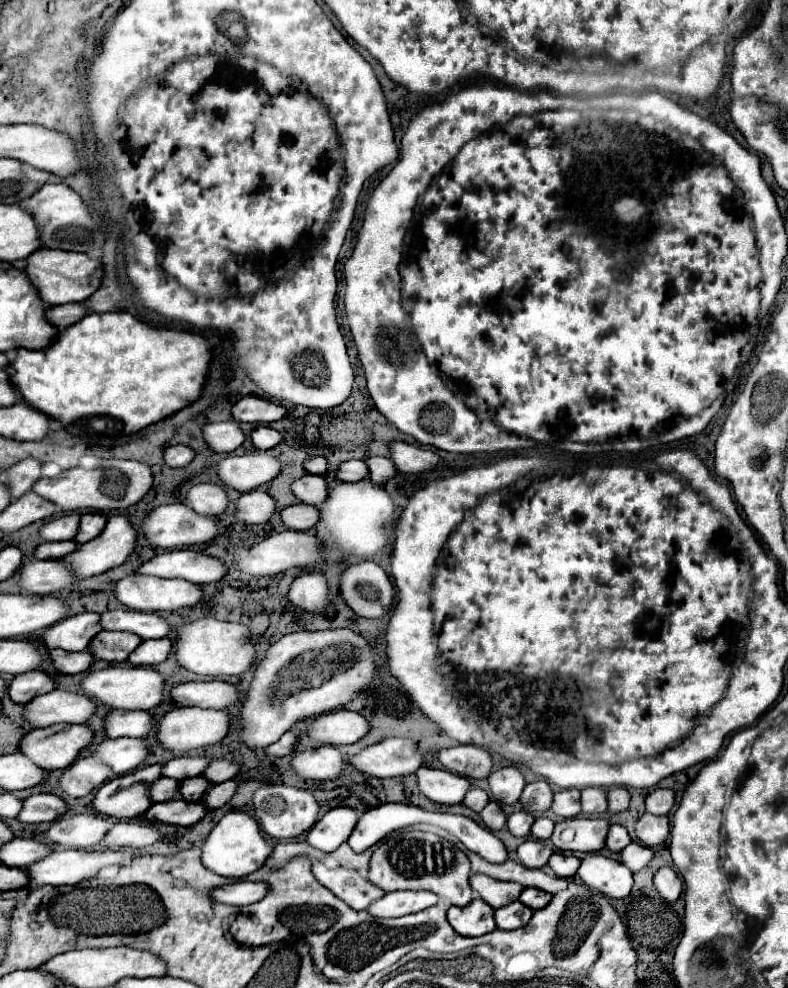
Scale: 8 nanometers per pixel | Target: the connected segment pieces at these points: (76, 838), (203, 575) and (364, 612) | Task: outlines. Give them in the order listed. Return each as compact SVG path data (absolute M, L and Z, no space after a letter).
M91 812L91 814L77 814L69 818L61 818L53 822L47 832L49 844L59 844L63 848L93 848L97 846L105 834L109 832L113 820Z
M173 550L145 562L137 572L159 578L189 576L189 582L193 584L211 584L211 582L221 582L227 576L227 564L221 558L207 556L201 552Z
M361 562L343 572L341 596L357 616L381 618L395 602L395 588L379 564Z

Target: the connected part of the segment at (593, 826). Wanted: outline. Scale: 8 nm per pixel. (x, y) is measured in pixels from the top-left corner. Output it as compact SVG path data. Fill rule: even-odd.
M569 818L555 826L551 842L559 850L571 852L599 852L611 822L603 818Z

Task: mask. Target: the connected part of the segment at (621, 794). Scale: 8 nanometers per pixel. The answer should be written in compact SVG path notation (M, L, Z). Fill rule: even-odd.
M611 788L607 792L607 798L609 798L609 810L611 812L623 812L629 808L629 792L625 788Z

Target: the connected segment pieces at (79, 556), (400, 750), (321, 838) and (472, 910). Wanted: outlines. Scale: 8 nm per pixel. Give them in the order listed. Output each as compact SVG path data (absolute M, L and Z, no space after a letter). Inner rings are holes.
M113 514L109 516L105 530L95 540L81 544L81 550L77 550L77 554L69 554L69 558L63 560L73 562L77 574L83 578L95 576L121 566L133 554L135 544L137 530L131 524L131 518Z
M385 738L361 750L351 762L369 776L393 778L415 774L423 764L423 756L411 738Z
M337 806L329 810L307 834L307 842L321 850L321 852L333 852L337 850L353 832L357 824L357 810L349 806Z
M481 898L469 902L467 906L451 906L447 910L449 924L461 936L483 936L497 928L493 918L493 908Z

